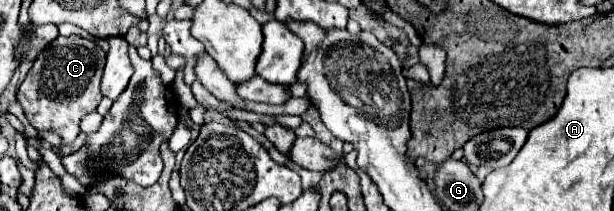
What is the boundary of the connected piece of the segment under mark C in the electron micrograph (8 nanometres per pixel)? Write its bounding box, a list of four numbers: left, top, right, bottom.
[18,34,106,144]

